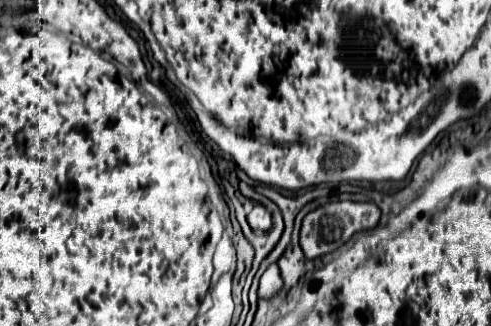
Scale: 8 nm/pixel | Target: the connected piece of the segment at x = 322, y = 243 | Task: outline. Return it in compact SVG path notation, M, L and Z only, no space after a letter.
M335 201L335 203L325 203L305 215L299 234L299 244L307 259L317 259L321 255L333 253L339 249L343 243L351 239L353 233L373 229L379 223L381 211L375 203L355 203L355 201Z

